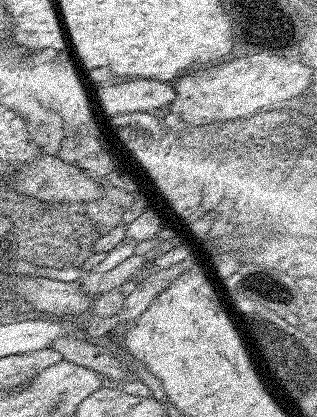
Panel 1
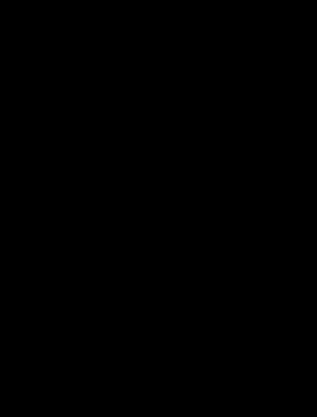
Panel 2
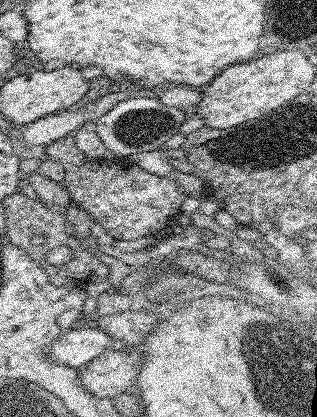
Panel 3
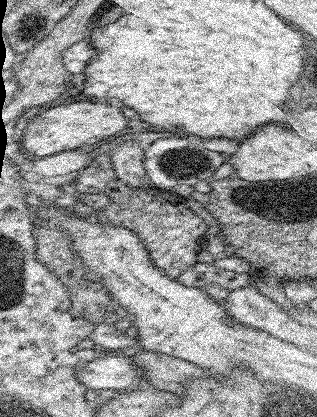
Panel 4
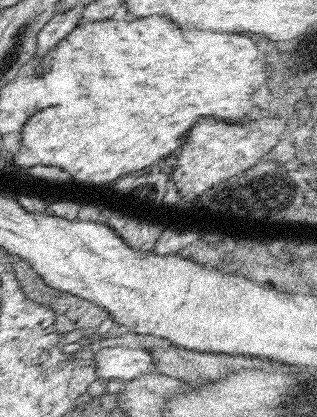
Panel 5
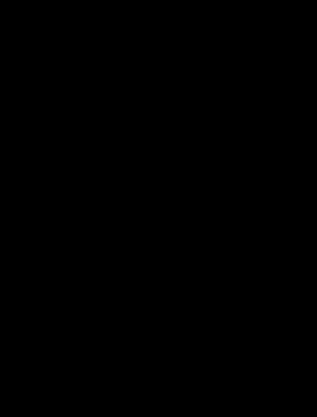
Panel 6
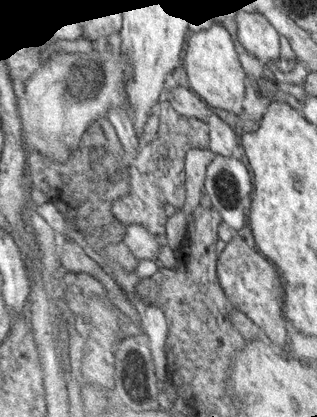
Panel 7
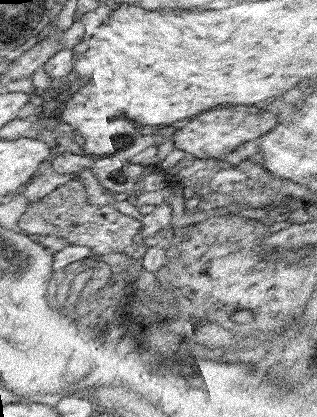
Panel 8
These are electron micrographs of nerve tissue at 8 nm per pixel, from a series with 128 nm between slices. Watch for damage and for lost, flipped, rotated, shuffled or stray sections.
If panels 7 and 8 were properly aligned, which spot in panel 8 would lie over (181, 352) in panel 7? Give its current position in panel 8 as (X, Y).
(273, 204)

